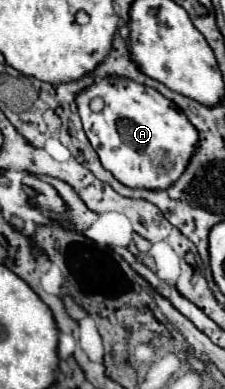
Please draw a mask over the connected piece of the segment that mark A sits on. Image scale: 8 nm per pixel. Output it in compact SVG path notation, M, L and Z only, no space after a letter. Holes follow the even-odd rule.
M102 78L98 84L88 86L88 90L82 90L76 98L78 112L84 124L84 132L92 144L92 148L98 152L102 166L114 174L116 180L130 188L140 190L166 190L170 188L186 170L190 158L196 152L198 146L198 130L190 124L186 114L168 98L164 98L158 90L148 88L144 84L138 84L134 80L120 82L120 78ZM100 96L104 100L104 110L100 114L94 114L90 110L90 100Z

